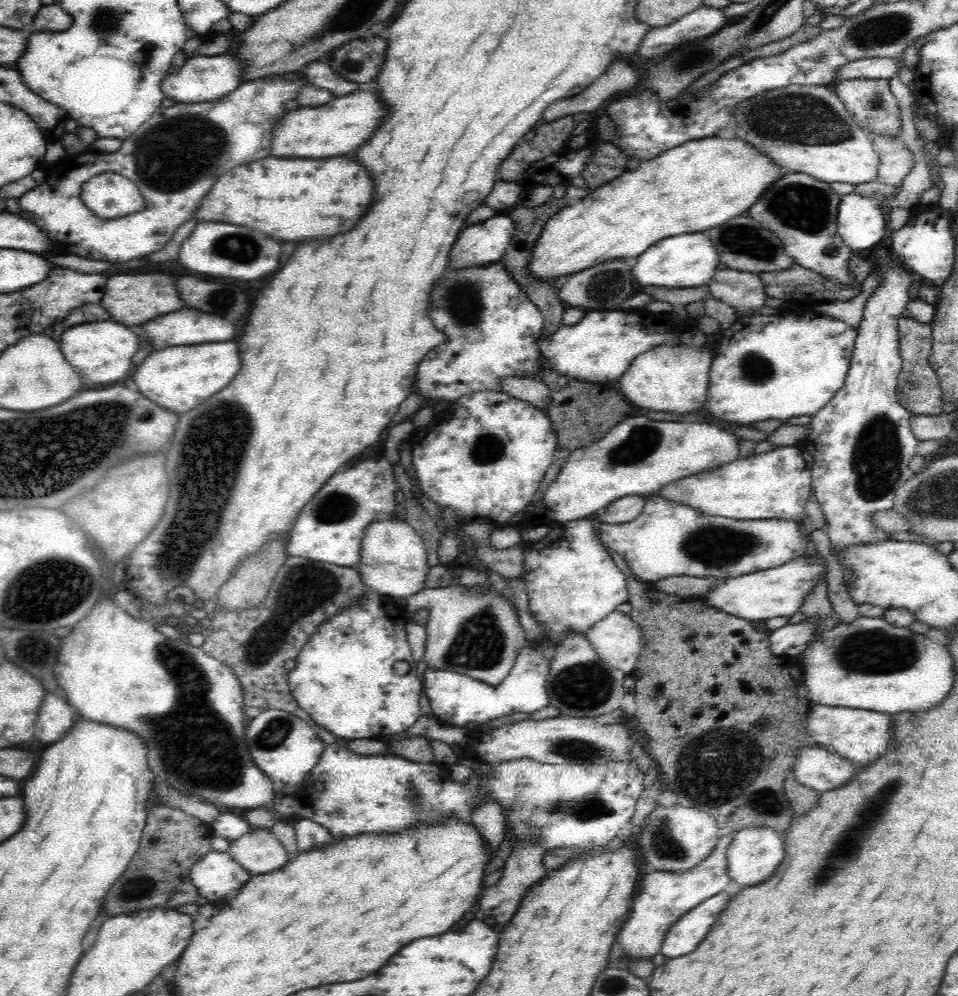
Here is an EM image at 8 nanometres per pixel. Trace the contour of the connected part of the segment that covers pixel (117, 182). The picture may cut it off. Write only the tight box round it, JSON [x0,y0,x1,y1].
[81,172,149,218]

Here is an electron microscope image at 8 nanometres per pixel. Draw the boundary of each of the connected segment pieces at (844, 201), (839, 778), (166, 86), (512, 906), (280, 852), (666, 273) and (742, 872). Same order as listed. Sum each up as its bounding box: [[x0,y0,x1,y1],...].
[[838,192,886,251],[793,747,857,794],[161,55,246,102],[480,841,547,924],[229,829,288,876],[631,230,720,288],[728,827,784,888]]

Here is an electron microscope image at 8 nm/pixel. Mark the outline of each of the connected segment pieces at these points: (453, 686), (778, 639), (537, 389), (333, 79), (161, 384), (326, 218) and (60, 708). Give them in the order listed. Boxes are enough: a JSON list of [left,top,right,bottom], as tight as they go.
[[422,645,551,729],[768,621,814,658],[502,377,551,412],[303,60,362,97],[133,342,240,412],[195,158,374,242],[34,694,74,744]]

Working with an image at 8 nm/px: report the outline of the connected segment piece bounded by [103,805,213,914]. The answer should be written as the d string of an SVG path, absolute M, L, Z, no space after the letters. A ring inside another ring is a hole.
M164 805L152 807L146 812L138 850L134 852L126 870L108 888L104 896L104 914L124 914L124 910L152 910L152 906L184 906L184 902L196 902L199 892L192 882L188 882L189 872L198 859L212 850L210 846L212 837L213 830L210 823L205 823L180 809Z

